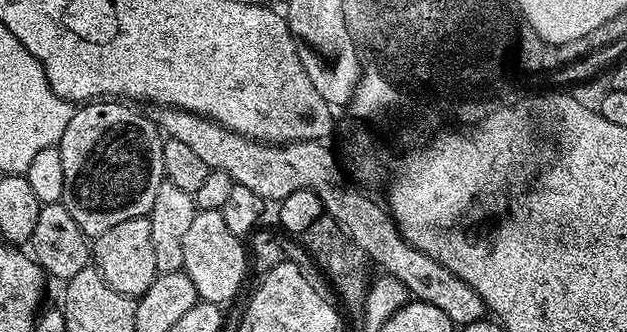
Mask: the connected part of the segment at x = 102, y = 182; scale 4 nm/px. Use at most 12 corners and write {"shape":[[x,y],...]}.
{"shape":[[118,99],[75,108],[61,204],[90,239],[147,216],[163,134]]}

